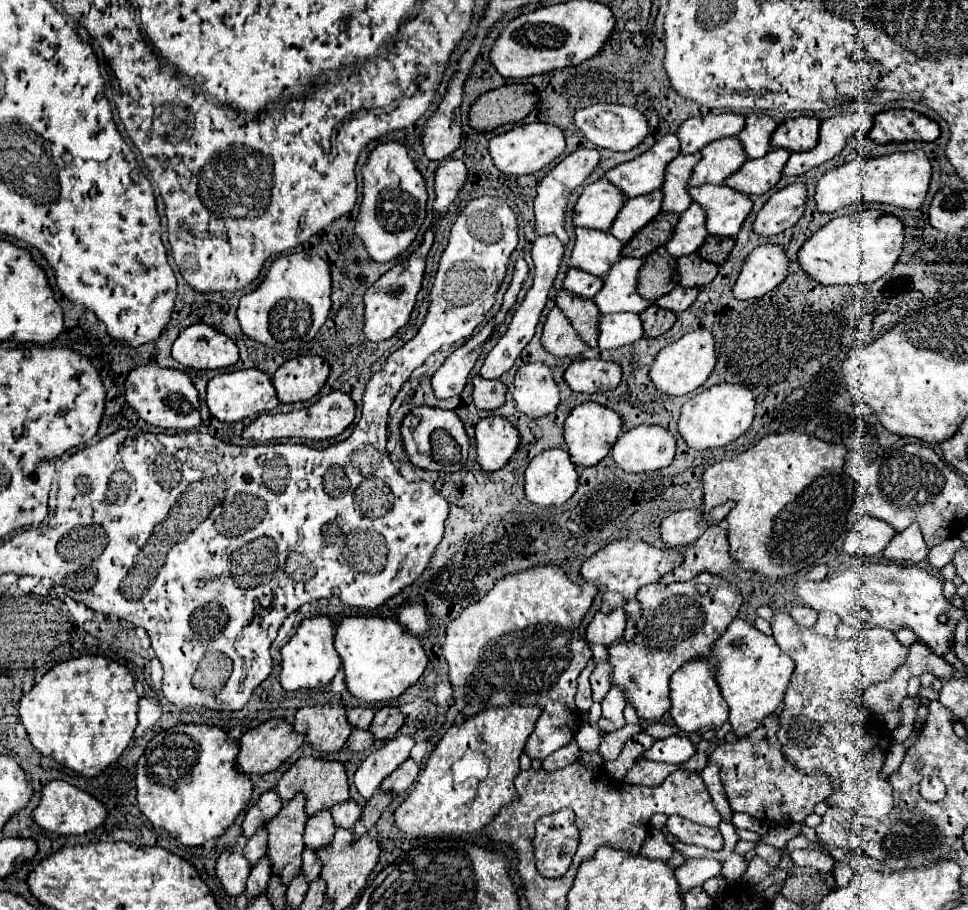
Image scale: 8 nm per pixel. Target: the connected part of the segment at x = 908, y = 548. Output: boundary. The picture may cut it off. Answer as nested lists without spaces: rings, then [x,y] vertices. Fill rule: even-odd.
[[[911,524],[903,532],[899,532],[889,546],[883,550],[883,556],[889,560],[911,560],[921,562],[929,554],[929,546],[923,540],[919,524]]]

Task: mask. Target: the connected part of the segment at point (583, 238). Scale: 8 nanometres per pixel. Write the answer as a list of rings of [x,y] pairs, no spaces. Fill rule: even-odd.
[[[575,228],[575,248],[571,264],[595,276],[605,276],[615,262],[621,260],[623,242],[611,232],[599,232],[591,228]]]

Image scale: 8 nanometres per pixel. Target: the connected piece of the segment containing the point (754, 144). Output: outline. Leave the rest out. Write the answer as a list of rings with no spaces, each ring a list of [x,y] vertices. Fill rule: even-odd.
[[[749,114],[745,128],[739,132],[739,140],[747,152],[747,158],[761,158],[771,150],[771,134],[777,122],[767,114]]]

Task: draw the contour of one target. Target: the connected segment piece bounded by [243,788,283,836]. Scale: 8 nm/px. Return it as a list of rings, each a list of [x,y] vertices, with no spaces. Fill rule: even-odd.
[[[267,790],[261,794],[259,802],[253,804],[245,816],[245,822],[243,822],[243,834],[245,836],[251,836],[261,824],[269,822],[283,806],[283,800],[279,798],[277,790]]]

